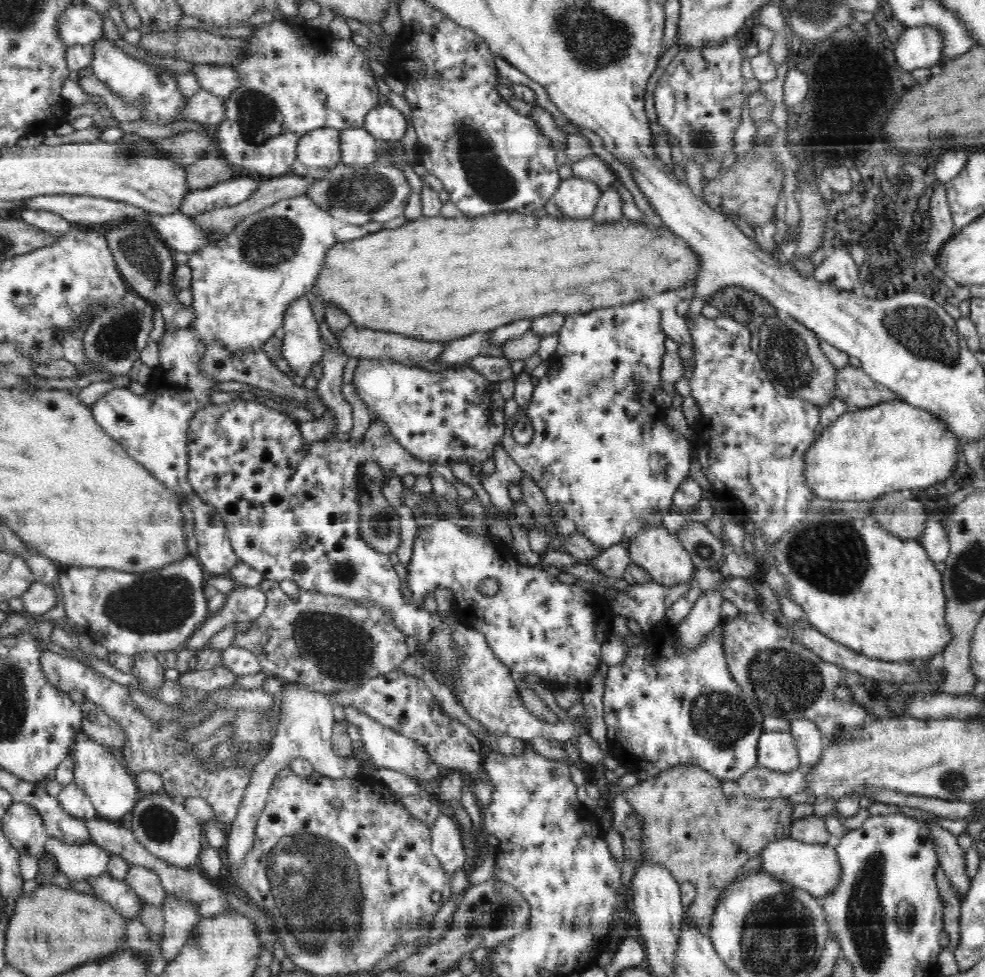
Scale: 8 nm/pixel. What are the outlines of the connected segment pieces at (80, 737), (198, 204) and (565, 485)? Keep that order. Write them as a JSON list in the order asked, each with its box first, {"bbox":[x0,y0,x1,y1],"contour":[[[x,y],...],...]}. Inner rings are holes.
[{"bbox":[69,730,142,821],"contour":[[[82,730],[74,737],[69,754],[74,755],[74,783],[89,796],[98,818],[117,821],[123,816],[129,817],[142,792],[138,790],[134,775],[114,758],[112,750],[94,742]]]},{"bbox":[179,175,259,217],"contour":[[[236,175],[214,186],[186,192],[179,211],[190,217],[217,208],[236,206],[246,202],[258,188],[259,183],[250,176]]]},{"bbox":[501,299,692,551],"contour":[[[650,299],[636,300],[630,304],[622,306],[608,306],[590,310],[590,312],[582,312],[576,314],[568,314],[565,316],[564,324],[560,328],[558,335],[557,349],[554,356],[548,361],[549,371],[538,379],[538,384],[534,386],[532,392],[532,400],[526,408],[519,408],[514,417],[506,422],[505,433],[501,440],[501,446],[508,451],[508,455],[512,458],[516,465],[523,469],[526,476],[530,476],[536,485],[543,491],[547,501],[552,505],[562,507],[568,520],[576,523],[576,531],[588,537],[588,540],[601,548],[603,551],[610,548],[616,542],[622,542],[624,538],[629,538],[630,532],[636,528],[649,514],[666,515],[671,509],[673,497],[676,490],[680,488],[682,482],[689,478],[690,465],[692,465],[692,441],[689,441],[680,435],[678,431],[668,427],[664,421],[666,407],[658,407],[654,402],[654,394],[660,386],[660,368],[662,368],[662,358],[666,352],[664,340],[666,333],[661,327],[661,314],[653,305]],[[526,415],[528,421],[532,423],[534,436],[532,442],[528,445],[518,445],[511,437],[511,430],[518,417]]]}]

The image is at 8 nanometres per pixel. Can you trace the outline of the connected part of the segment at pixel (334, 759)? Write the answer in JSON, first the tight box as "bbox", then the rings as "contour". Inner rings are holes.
{"bbox":[224,681,360,869],"contour":[[[283,681],[281,690],[280,721],[275,737],[270,742],[270,750],[264,759],[253,766],[243,801],[240,803],[234,820],[231,822],[230,834],[224,847],[227,852],[229,868],[237,869],[246,858],[247,852],[253,847],[255,828],[258,818],[266,804],[267,796],[279,770],[289,766],[296,758],[305,758],[310,762],[314,773],[326,778],[354,778],[360,775],[357,759],[352,756],[341,757],[332,746],[333,729],[337,722],[332,714],[330,697],[322,692],[310,690],[299,682]]]}

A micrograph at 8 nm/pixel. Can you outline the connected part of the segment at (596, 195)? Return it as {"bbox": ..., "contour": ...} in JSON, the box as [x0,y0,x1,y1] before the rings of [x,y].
{"bbox":[552,175,600,219],"contour":[[[573,175],[558,185],[552,201],[563,216],[583,219],[593,216],[600,197],[600,188],[592,180]]]}

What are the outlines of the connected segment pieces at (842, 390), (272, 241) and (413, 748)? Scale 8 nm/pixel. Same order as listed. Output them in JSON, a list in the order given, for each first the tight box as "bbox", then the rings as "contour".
[{"bbox":[835,365,900,411],"contour":[[[848,365],[837,369],[835,381],[837,397],[846,403],[849,411],[900,399],[887,386],[872,380],[861,367]]]},{"bbox":[187,193,339,351],"contour":[[[306,193],[279,200],[272,206],[258,210],[256,214],[243,218],[221,241],[210,243],[200,252],[191,254],[187,264],[192,269],[190,291],[194,322],[188,329],[192,329],[192,333],[196,333],[196,337],[200,337],[200,341],[210,348],[214,341],[220,341],[220,345],[232,351],[262,347],[283,326],[288,306],[312,292],[324,266],[328,248],[339,242],[334,234],[336,226],[332,215],[322,210],[314,197],[310,198]]]},{"bbox":[343,706,443,782],"contour":[[[344,706],[343,708],[343,712],[345,712],[344,722],[360,729],[362,735],[361,742],[363,743],[362,748],[369,754],[372,764],[378,769],[390,768],[396,772],[406,774],[406,776],[416,781],[426,780],[426,782],[432,782],[438,776],[443,775],[443,768],[439,764],[436,764],[434,759],[426,753],[424,746],[411,738],[382,726],[382,724],[378,724],[378,721],[368,716],[365,712],[360,712],[357,708],[352,708],[351,706]]]}]

